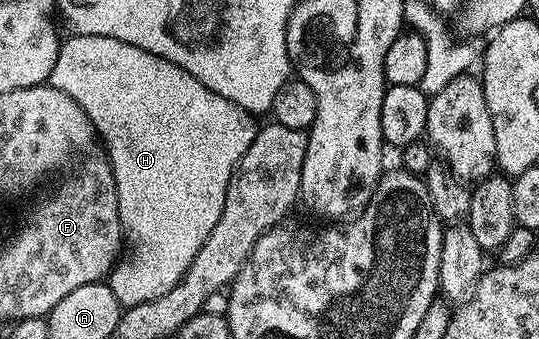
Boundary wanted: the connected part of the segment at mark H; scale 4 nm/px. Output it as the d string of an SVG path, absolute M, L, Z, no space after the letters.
M76 34L68 38L62 48L60 45L47 80L83 106L108 151L115 174L121 227L133 235L133 253L114 267L107 282L122 309L134 308L163 298L189 273L189 267L223 214L227 186L238 162L256 138L259 124L234 100L207 90L199 78L175 66L175 62L167 62L167 58L147 54L147 50L139 50L131 42L119 42L119 38Z

